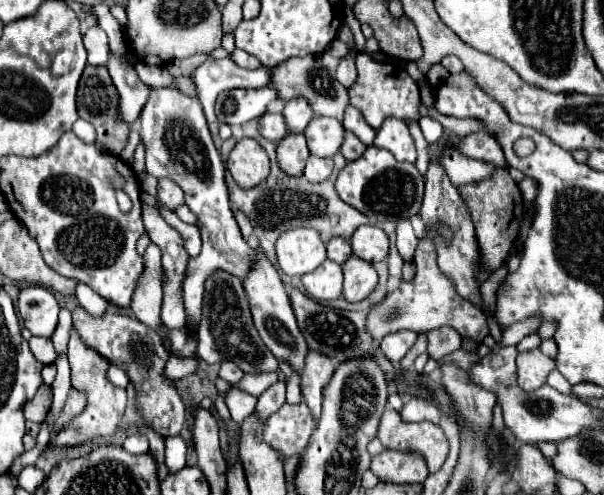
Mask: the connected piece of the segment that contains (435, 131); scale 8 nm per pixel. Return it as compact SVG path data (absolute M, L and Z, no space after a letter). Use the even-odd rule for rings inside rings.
M430 116L420 118L420 130L422 130L422 134L424 134L424 138L426 138L426 142L428 142L428 144L436 142L436 140L442 136L442 132L444 132L442 124L440 124L438 120L430 118Z

